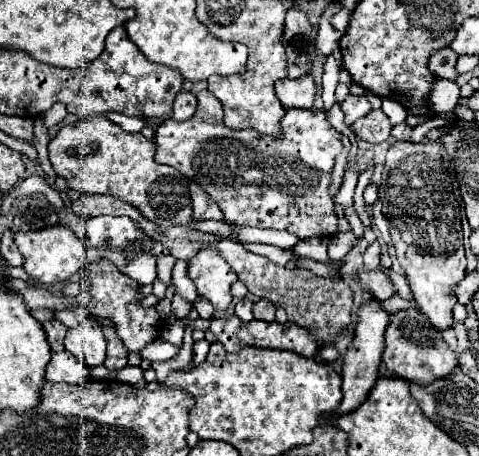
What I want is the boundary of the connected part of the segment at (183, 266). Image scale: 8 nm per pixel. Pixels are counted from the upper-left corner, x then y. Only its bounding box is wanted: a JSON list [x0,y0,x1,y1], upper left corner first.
[173,261,197,301]

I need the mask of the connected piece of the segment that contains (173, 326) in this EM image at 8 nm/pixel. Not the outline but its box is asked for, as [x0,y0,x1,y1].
[161,321,183,345]

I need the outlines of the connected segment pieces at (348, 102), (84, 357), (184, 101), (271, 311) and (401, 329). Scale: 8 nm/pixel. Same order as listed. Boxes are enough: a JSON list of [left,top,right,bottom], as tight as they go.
[[341,95,371,125],[63,319,105,367],[173,91,197,121],[253,299,275,321],[383,309,459,385]]

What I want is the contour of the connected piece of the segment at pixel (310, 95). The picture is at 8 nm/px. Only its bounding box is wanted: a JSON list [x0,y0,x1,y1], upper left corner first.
[275,75,315,109]

